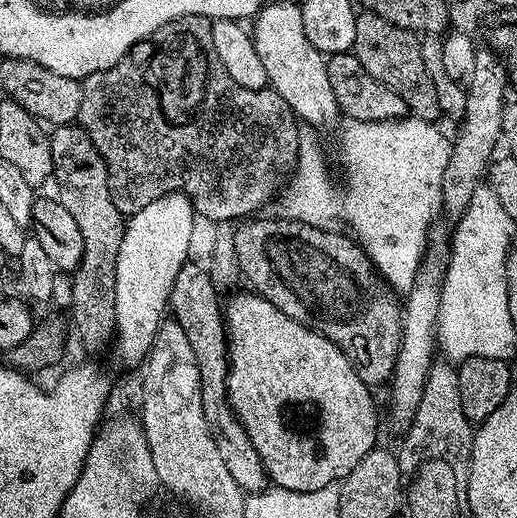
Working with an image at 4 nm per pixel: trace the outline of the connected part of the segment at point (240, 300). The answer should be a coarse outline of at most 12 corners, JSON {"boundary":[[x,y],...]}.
{"boundary":[[260,294],[223,310],[229,405],[274,487],[337,486],[374,391]]}

